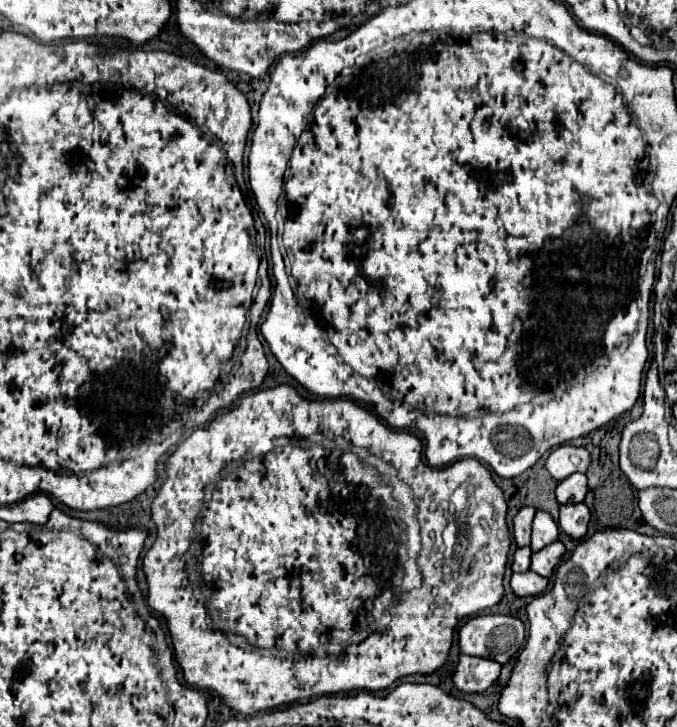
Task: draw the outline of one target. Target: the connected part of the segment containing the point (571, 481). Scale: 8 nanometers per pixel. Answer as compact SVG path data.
M572 473L572 477L566 477L564 481L558 483L556 487L556 499L560 505L568 503L582 503L586 493L588 493L588 483L586 483L584 473Z

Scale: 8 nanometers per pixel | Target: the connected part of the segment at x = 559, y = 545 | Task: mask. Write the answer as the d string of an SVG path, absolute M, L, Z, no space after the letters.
M554 541L548 547L540 549L538 553L532 553L530 569L536 571L538 575L550 577L556 571L556 567L562 563L564 555L566 555L566 545L562 541Z

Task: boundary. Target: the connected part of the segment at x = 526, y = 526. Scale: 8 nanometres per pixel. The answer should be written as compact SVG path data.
M522 507L518 515L514 517L514 541L518 547L530 545L530 531L532 531L532 519L536 509L534 507Z

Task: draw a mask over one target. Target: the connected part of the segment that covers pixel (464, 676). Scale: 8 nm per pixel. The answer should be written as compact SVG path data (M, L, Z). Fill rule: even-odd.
M460 655L460 663L454 673L454 685L466 693L482 693L498 681L500 669L502 665L494 659Z

